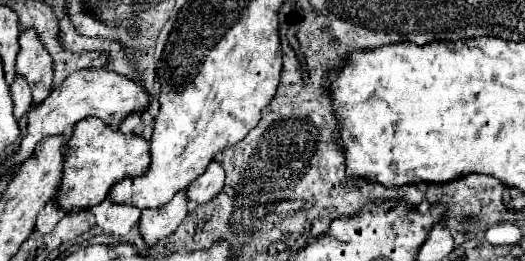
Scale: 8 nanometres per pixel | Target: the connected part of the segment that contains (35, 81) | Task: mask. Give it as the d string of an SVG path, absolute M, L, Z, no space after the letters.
M24 30L20 34L16 74L28 80L34 104L44 102L52 92L52 58L46 54L42 42L38 42L38 34L34 34L34 30Z

